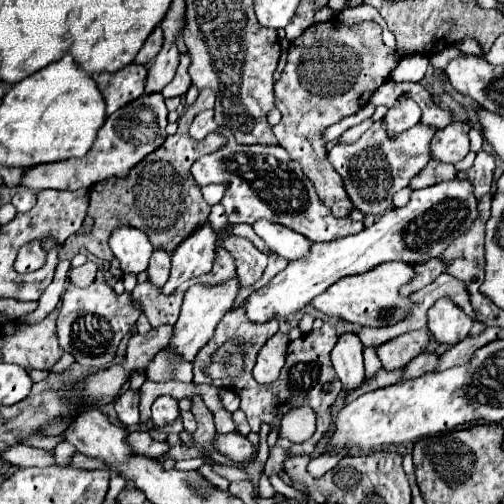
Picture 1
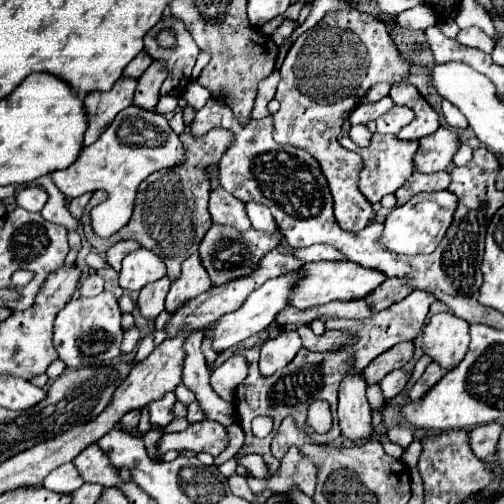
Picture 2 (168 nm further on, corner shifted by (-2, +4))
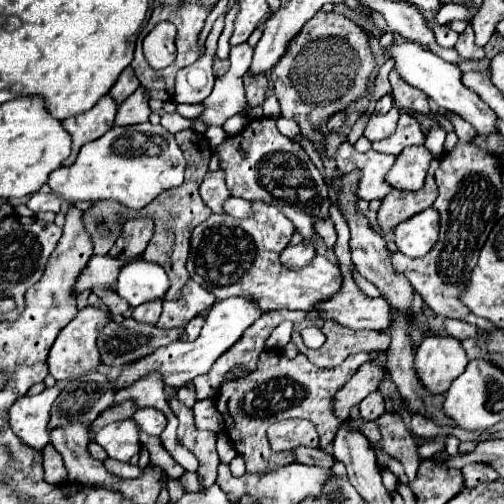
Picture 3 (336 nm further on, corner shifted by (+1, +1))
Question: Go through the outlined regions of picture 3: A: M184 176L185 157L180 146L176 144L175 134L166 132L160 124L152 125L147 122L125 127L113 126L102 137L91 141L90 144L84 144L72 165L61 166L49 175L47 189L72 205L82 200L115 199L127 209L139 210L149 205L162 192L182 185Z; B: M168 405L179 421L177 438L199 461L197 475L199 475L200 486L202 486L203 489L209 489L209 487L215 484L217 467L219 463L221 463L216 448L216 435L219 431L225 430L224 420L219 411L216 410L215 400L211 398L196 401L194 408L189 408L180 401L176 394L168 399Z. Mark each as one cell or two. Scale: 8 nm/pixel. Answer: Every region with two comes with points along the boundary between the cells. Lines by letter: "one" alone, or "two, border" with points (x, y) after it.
A: one
B: two, border (193, 408), (194, 424), (199, 429), (207, 429), (216, 433)

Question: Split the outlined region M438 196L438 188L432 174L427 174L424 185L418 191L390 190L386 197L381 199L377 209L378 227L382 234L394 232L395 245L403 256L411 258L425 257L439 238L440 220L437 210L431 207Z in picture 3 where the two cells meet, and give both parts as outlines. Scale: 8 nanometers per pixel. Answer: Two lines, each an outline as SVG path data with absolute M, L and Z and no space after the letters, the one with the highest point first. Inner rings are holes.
M427 174L424 185L418 191L390 190L381 199L377 209L378 227L382 234L392 233L398 225L430 208L438 196L438 188L432 174Z
M430 206L398 225L393 231L395 245L405 257L425 257L438 241L439 227L438 212Z

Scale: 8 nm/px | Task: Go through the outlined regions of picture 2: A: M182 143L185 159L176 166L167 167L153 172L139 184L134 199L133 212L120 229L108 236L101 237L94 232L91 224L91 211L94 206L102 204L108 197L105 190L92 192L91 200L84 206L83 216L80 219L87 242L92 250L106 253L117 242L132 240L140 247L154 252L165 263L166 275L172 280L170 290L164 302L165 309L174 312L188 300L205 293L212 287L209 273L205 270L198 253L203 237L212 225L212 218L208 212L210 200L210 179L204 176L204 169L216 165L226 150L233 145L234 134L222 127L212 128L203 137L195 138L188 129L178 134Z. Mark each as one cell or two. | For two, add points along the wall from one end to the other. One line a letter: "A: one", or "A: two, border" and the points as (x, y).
A: two, border (197, 252), (191, 253), (180, 264), (180, 271), (172, 281)

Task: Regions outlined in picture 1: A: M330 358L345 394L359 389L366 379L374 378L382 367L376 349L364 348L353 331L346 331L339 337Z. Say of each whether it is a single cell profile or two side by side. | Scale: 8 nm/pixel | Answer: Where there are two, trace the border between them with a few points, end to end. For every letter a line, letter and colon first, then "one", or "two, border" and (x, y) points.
A: two, border (364, 348), (362, 350), (363, 368), (366, 378)

